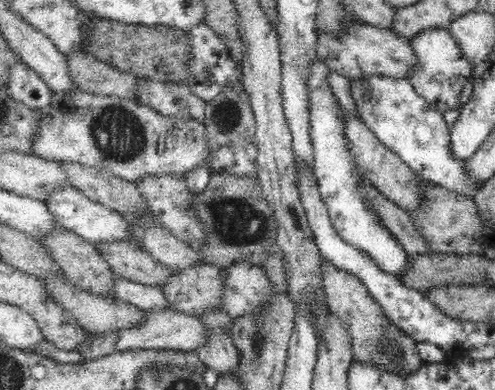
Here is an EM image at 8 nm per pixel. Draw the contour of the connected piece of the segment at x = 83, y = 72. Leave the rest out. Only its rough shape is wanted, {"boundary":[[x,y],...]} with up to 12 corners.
{"boundary":[[88,52],[66,56],[82,92],[135,100],[137,77]]}

